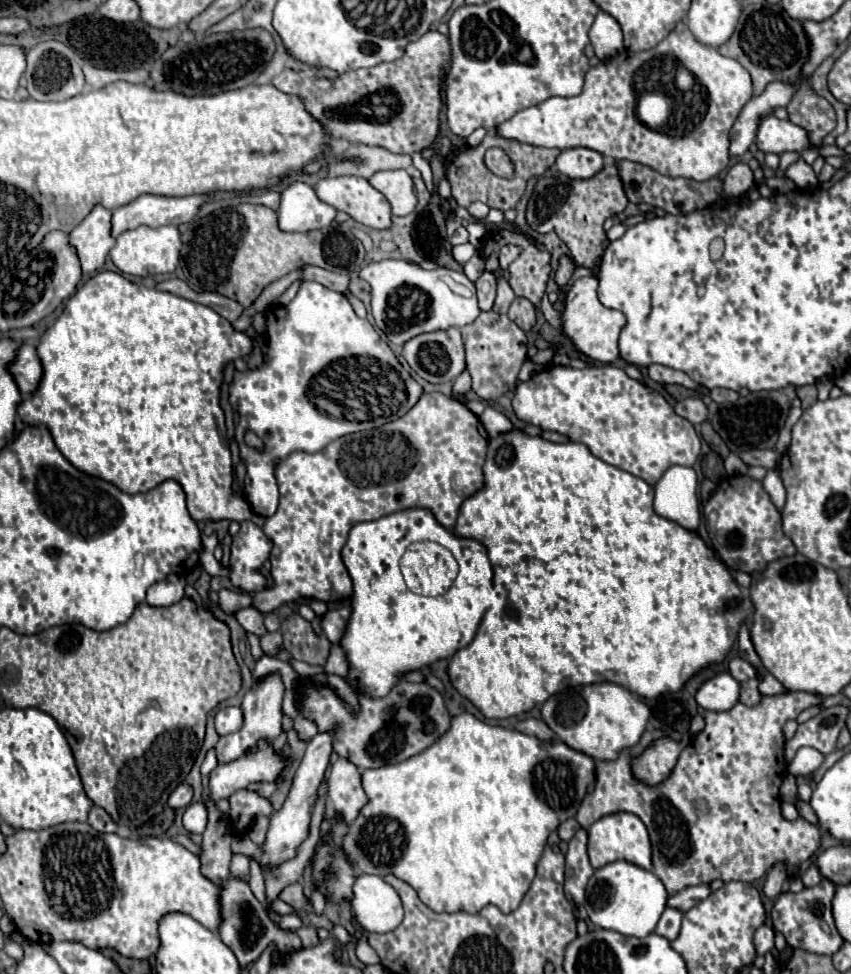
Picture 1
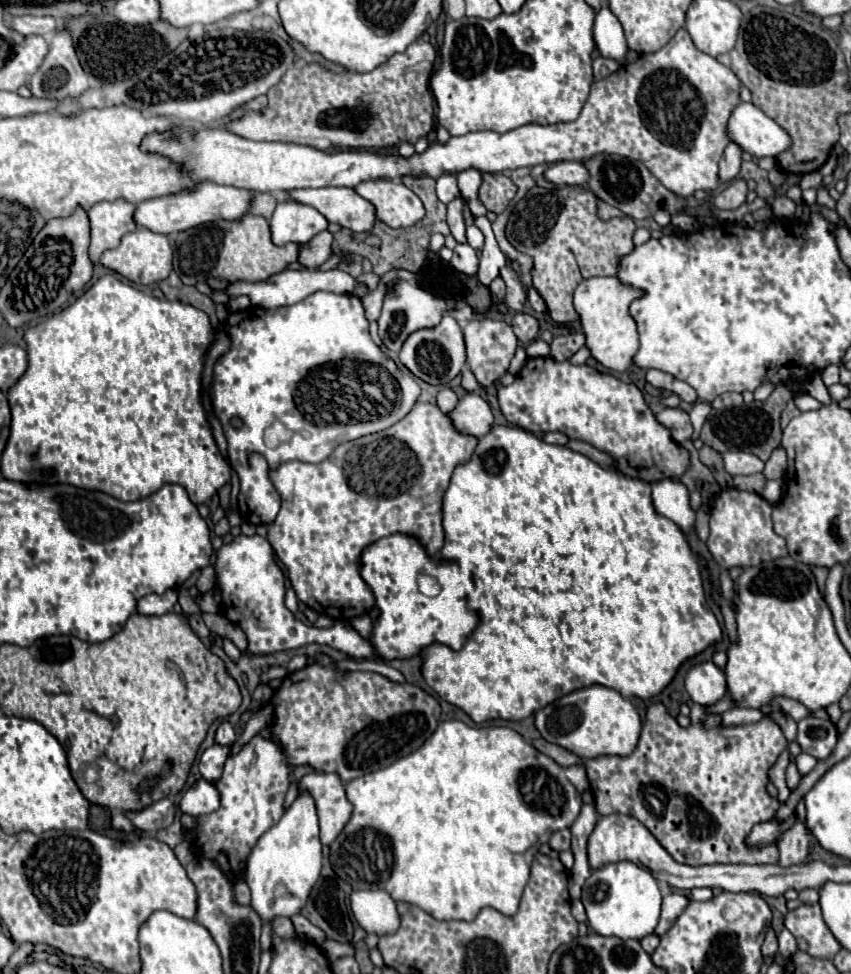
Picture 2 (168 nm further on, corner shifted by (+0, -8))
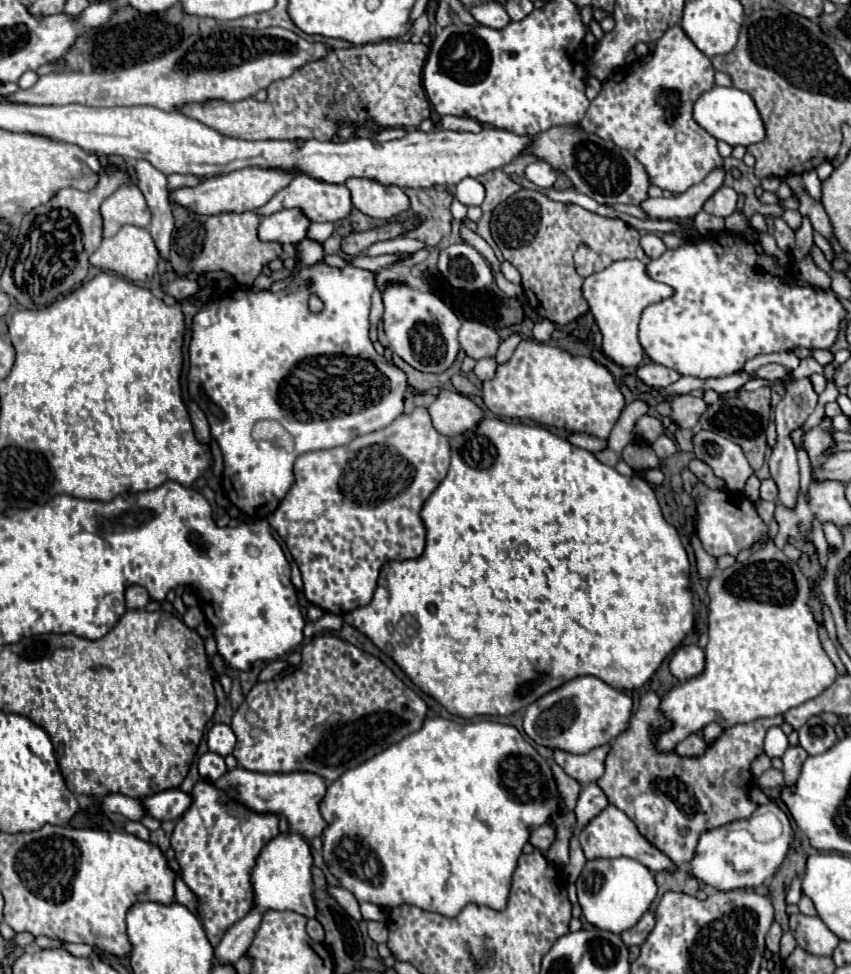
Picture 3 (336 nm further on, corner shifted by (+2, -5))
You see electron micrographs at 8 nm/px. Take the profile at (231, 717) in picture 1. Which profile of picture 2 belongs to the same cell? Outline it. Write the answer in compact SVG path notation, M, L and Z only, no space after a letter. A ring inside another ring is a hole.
M221 722L219 728L217 728L217 734L215 734L215 742L217 744L233 744L237 738L235 734L235 726L231 722Z

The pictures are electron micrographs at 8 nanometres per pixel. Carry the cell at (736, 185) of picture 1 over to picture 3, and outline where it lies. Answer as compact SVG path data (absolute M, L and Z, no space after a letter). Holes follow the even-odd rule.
M719 187L703 205L703 211L717 215L717 217L729 217L735 211L737 205L737 193L731 187Z

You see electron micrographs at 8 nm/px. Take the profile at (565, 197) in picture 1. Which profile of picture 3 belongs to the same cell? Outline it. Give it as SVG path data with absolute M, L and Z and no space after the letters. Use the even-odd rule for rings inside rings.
M519 189L507 203L503 201L493 209L491 235L503 259L513 263L521 273L521 285L530 306L557 325L567 325L589 311L581 295L583 279L577 275L573 260L579 243L589 245L593 251L601 251L609 259L649 261L639 245L639 231L631 229L625 221L599 217L579 205L555 203L531 189Z

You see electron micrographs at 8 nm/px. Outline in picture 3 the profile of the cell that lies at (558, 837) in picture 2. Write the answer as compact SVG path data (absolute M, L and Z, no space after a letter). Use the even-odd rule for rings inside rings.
M541 825L539 829L533 829L531 837L529 837L529 843L535 849L539 849L541 853L545 853L551 847L553 841L555 841L555 831L553 831L551 825Z

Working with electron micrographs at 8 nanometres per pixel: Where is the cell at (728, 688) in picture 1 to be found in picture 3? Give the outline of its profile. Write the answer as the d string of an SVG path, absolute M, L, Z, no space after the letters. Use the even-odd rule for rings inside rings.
M699 645L679 647L669 661L669 671L679 681L685 681L687 677L699 675L703 671L703 649L699 649Z

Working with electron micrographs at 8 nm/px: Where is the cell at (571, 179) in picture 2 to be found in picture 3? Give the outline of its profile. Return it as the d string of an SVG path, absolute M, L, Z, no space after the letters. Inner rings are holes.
M535 161L535 163L527 165L525 179L531 181L533 185L537 185L537 187L553 187L553 183L555 183L555 171L551 169L549 163Z

